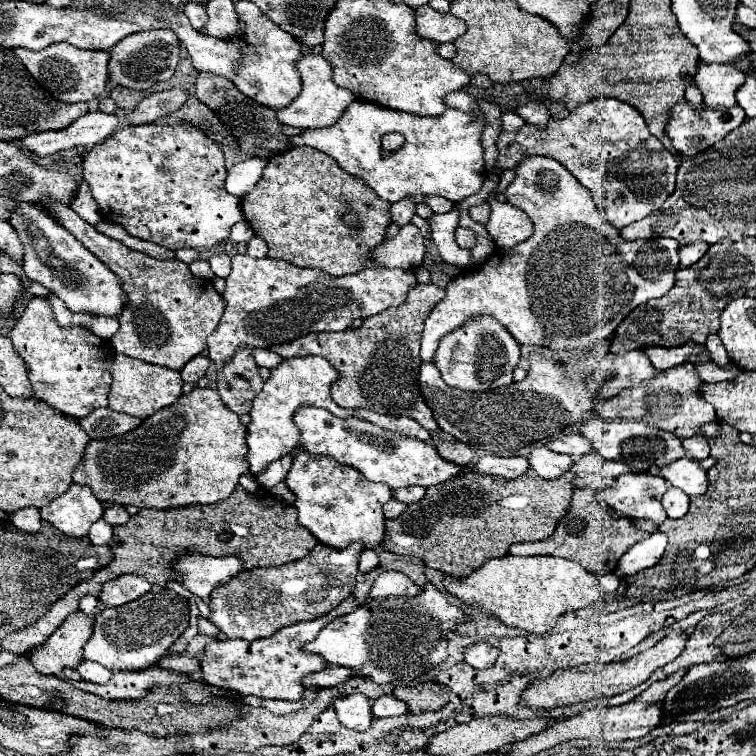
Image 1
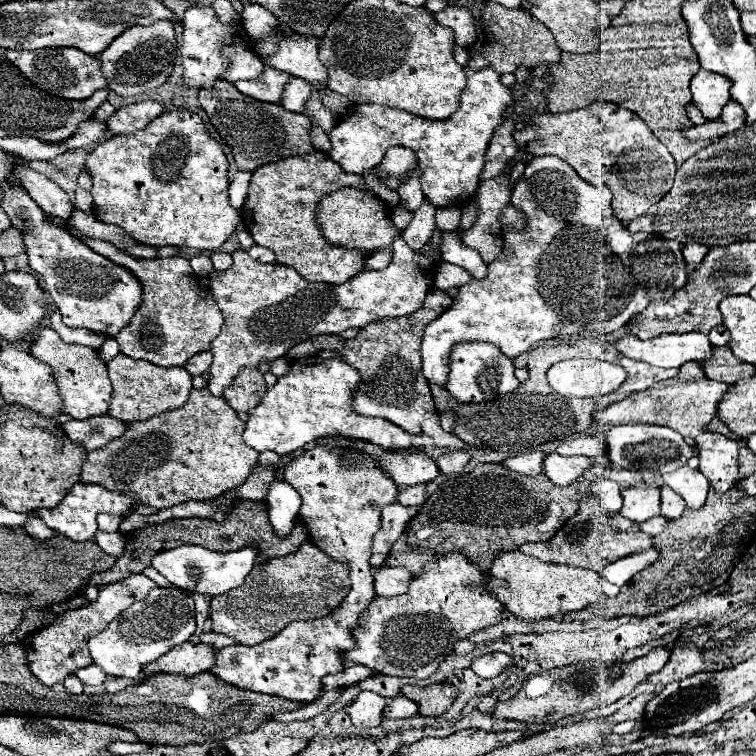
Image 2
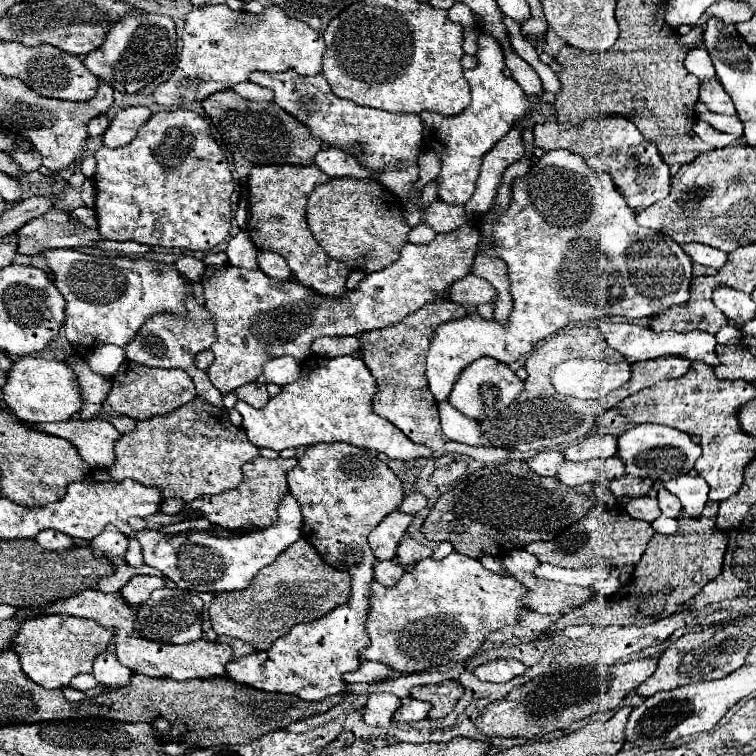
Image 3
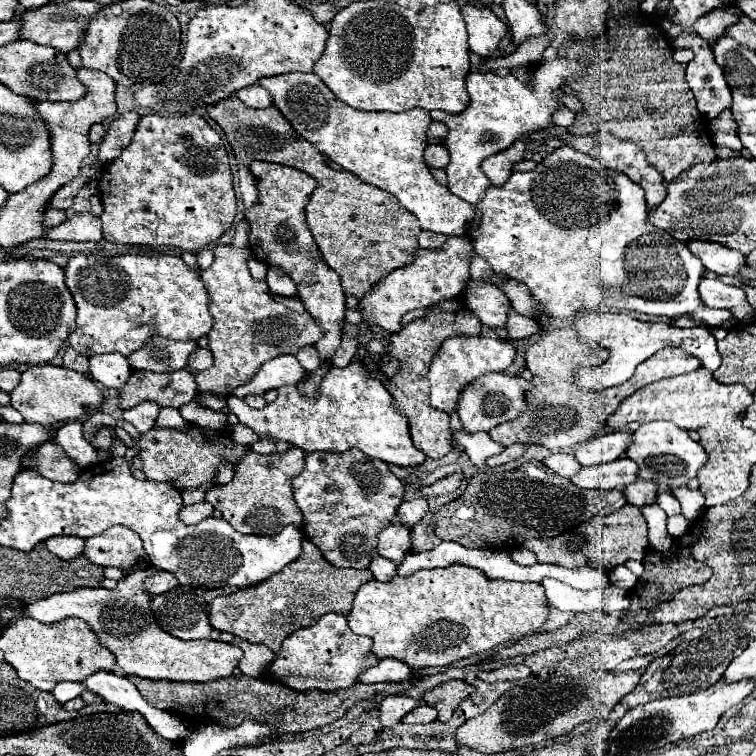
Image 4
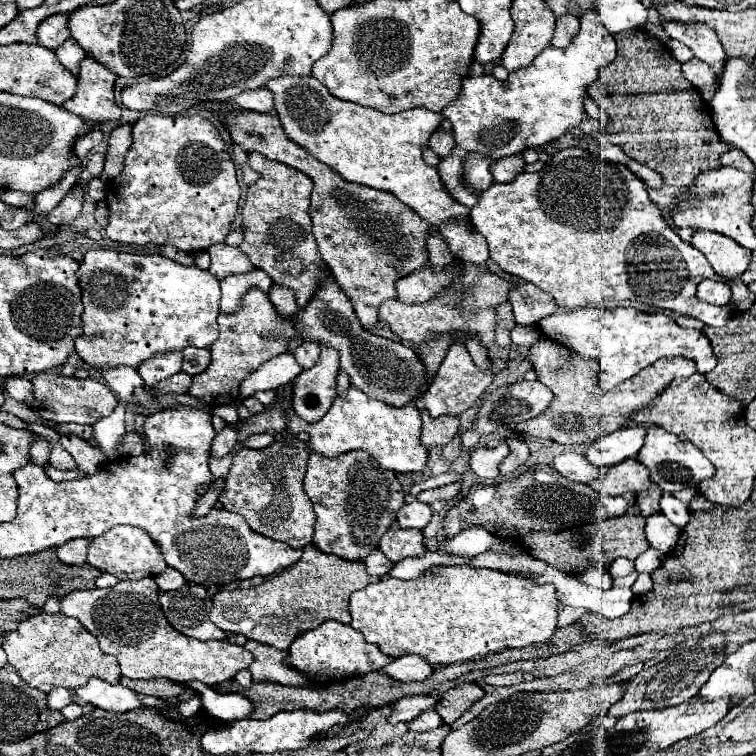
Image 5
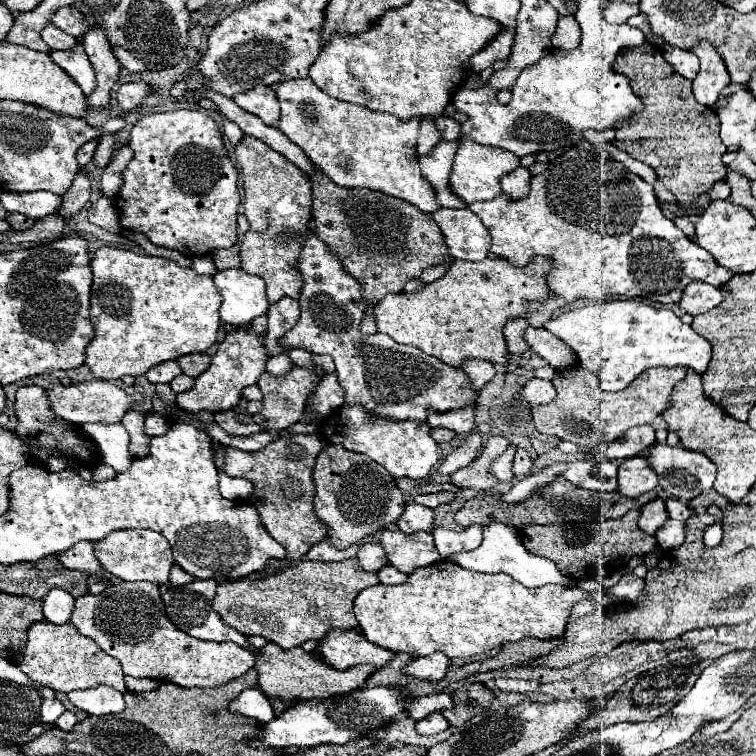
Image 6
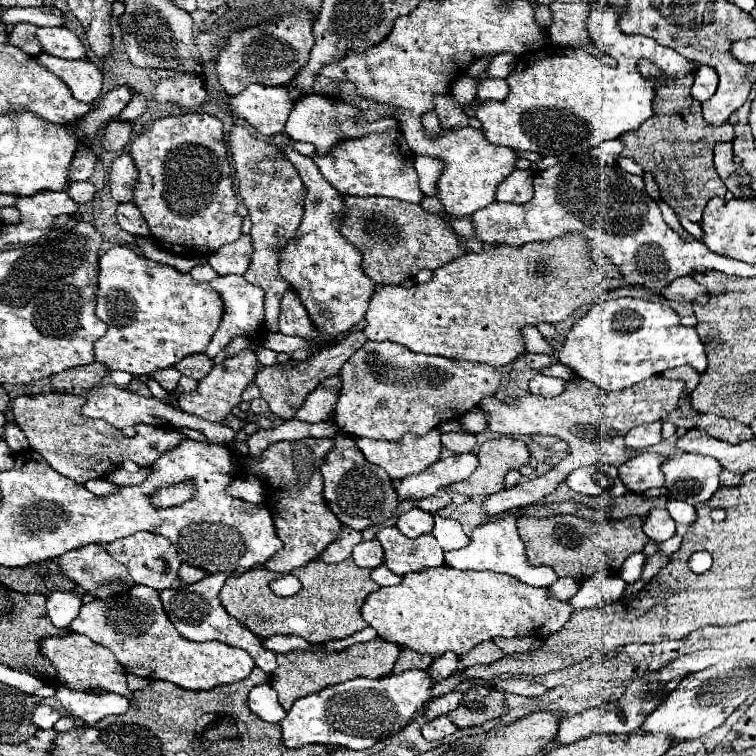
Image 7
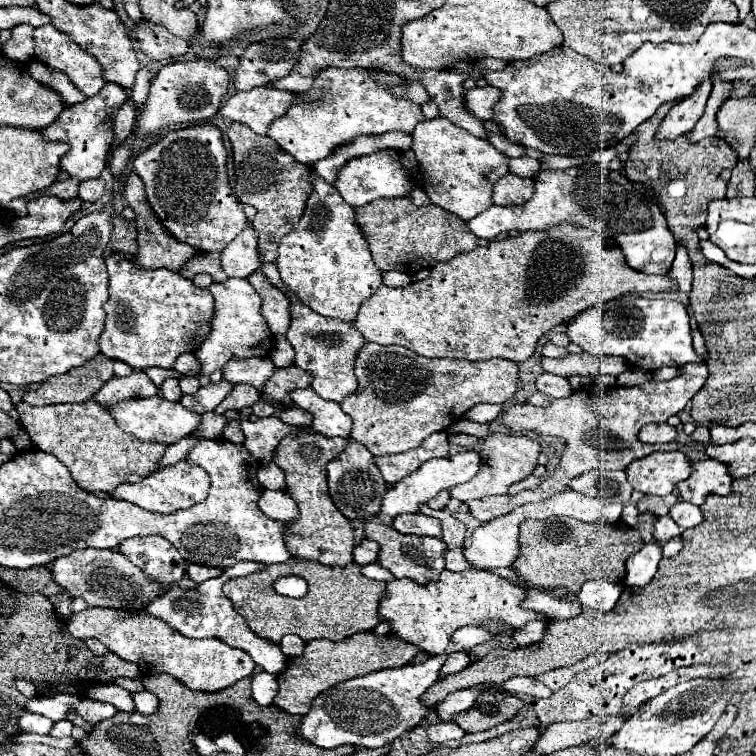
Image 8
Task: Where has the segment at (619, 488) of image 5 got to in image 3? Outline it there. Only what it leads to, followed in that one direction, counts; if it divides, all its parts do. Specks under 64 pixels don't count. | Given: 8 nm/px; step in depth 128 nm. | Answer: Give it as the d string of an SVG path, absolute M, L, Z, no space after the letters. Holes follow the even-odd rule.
M614 456L608 460L590 460L590 462L564 462L564 468L560 468L558 480L566 486L580 486L586 482L600 482L608 484L616 478L626 476L624 462Z

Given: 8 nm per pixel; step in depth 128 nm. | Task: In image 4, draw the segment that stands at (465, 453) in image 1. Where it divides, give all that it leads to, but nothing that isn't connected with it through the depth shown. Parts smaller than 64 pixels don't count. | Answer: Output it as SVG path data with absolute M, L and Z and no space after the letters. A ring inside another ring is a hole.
M456 472L456 474L448 476L448 478L442 478L442 480L434 482L432 486L426 486L426 488L422 488L422 490L420 490L420 494L422 494L424 498L434 498L434 496L450 494L450 492L458 490L460 482L462 482L462 472Z

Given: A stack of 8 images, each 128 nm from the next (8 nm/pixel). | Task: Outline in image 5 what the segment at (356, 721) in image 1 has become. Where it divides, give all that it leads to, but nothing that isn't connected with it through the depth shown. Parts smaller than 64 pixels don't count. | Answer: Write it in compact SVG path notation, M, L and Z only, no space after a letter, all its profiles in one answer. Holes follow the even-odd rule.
M408 696L404 700L398 700L392 704L394 712L388 718L388 722L410 722L416 716L420 716L422 712L430 710L436 706L436 698L434 696Z

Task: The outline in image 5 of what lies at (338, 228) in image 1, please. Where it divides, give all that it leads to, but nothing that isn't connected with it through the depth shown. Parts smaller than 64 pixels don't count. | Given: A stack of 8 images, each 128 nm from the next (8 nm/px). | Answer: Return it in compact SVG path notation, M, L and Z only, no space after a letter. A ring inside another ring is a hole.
M258 152L248 154L248 164L258 174L258 180L250 184L246 192L246 202L242 208L242 220L246 230L240 250L250 258L254 268L264 270L274 284L294 290L298 306L304 308L316 292L318 280L328 274L328 268L318 254L310 222L310 194L314 184L306 174L298 172L296 168L274 162ZM324 348L318 362L294 380L294 412L308 424L318 422L336 398L336 374L340 370L336 350Z

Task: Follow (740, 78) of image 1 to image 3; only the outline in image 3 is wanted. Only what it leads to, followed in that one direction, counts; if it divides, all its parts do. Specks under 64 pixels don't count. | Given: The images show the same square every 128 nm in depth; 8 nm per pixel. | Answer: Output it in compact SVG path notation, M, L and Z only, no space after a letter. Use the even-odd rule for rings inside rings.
M704 48L690 50L686 54L684 62L686 62L686 70L692 72L692 74L696 74L698 78L712 78L712 76L716 76L714 66L710 62L710 56L708 56L708 52ZM696 104L696 114L700 120L708 122L714 130L718 132L724 132L724 134L732 134L736 138L742 138L742 124L740 124L740 118L736 116L720 116L720 114L710 114L706 110L704 104Z

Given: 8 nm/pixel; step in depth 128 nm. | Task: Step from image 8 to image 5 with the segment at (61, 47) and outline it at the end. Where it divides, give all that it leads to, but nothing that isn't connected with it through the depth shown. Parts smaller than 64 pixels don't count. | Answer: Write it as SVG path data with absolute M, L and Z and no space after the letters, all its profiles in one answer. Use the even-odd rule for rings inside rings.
M56 14L56 16L48 16L48 20L44 20L44 24L40 24L38 40L44 48L56 50L64 40L70 38L66 18L68 18L66 14Z

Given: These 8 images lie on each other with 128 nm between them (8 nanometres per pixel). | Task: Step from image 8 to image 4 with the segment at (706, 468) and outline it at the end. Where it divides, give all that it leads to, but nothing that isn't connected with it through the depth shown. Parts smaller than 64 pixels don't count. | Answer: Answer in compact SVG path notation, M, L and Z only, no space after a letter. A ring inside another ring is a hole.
M664 420L642 424L634 432L634 440L626 456L638 464L640 478L652 480L656 484L664 484L666 488L686 486L688 480L692 480L698 474L698 470L708 464L706 450L698 442L694 442L684 428L678 428L676 424Z

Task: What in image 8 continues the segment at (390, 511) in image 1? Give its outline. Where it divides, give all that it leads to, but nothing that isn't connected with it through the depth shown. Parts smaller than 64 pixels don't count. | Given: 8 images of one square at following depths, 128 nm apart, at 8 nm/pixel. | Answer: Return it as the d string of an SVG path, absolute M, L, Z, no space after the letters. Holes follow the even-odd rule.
M378 520L364 522L364 536L380 544L378 562L386 570L390 570L394 578L410 578L416 584L430 584L440 580L440 572L444 570L444 552L446 552L446 544L440 538L400 534L392 526L386 526Z

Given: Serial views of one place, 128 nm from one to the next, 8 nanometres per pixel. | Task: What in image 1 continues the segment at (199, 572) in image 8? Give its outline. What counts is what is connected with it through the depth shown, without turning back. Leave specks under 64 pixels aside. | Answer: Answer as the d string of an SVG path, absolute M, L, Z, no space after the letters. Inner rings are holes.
M124 574L114 580L108 580L102 586L100 602L106 608L108 606L122 606L122 604L128 604L128 602L140 598L142 594L150 592L150 588L152 588L152 584L146 582L144 578L140 578L136 574ZM72 612L62 626L38 648L32 650L32 664L40 674L58 676L64 668L76 668L84 656L82 648L92 636L94 616Z

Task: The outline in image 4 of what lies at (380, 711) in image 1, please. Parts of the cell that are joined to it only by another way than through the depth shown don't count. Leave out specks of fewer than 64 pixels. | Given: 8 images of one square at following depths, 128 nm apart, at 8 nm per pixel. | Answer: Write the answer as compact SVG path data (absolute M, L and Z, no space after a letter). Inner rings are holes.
M420 704L414 712L410 712L408 716L404 716L404 724L430 724L430 722L434 722L438 718L438 712L436 712L436 708L430 708L428 704Z

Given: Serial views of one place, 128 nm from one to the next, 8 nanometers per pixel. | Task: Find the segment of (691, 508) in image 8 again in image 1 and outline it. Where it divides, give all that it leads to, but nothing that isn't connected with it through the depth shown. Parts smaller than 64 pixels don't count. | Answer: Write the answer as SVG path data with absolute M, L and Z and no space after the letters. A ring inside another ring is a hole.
M668 488L662 496L662 506L670 518L682 518L688 512L688 496L680 488Z

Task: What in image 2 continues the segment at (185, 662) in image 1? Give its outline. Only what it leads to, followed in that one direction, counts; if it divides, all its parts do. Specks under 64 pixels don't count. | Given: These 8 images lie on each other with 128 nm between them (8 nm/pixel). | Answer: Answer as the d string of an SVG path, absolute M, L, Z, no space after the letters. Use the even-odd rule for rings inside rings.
M184 642L172 648L168 654L160 656L158 660L144 664L142 672L166 672L166 674L182 674L182 676L196 676L200 672L208 672L214 666L216 650L208 644L192 644Z

